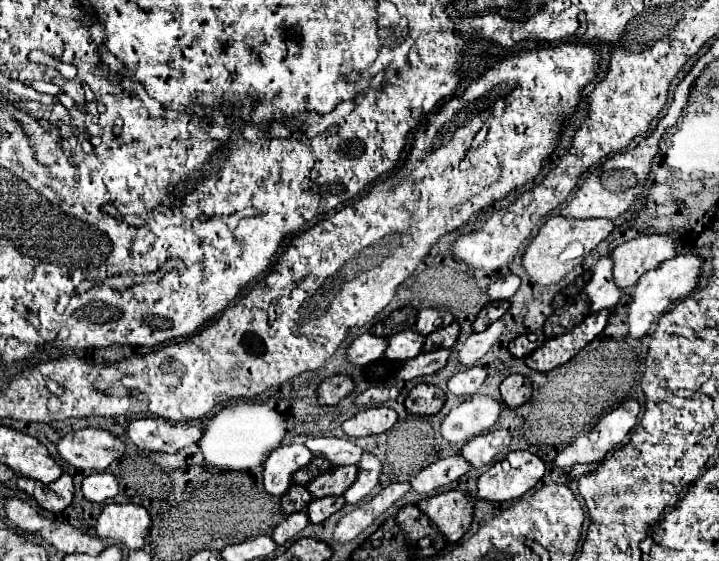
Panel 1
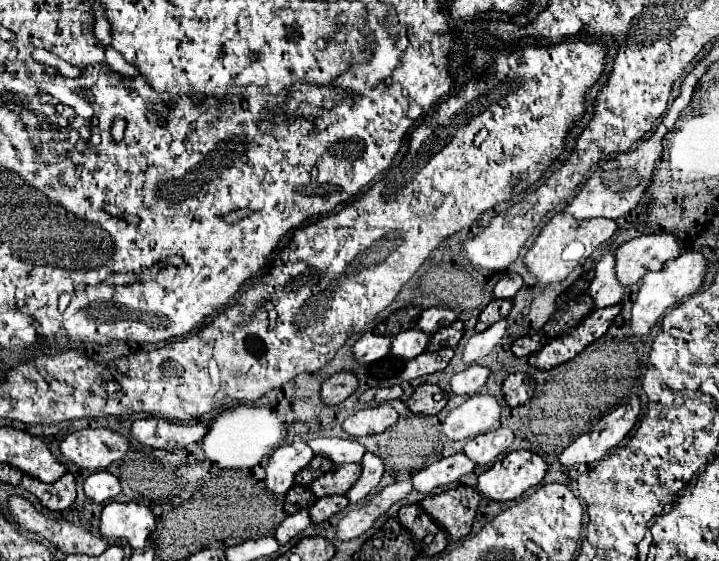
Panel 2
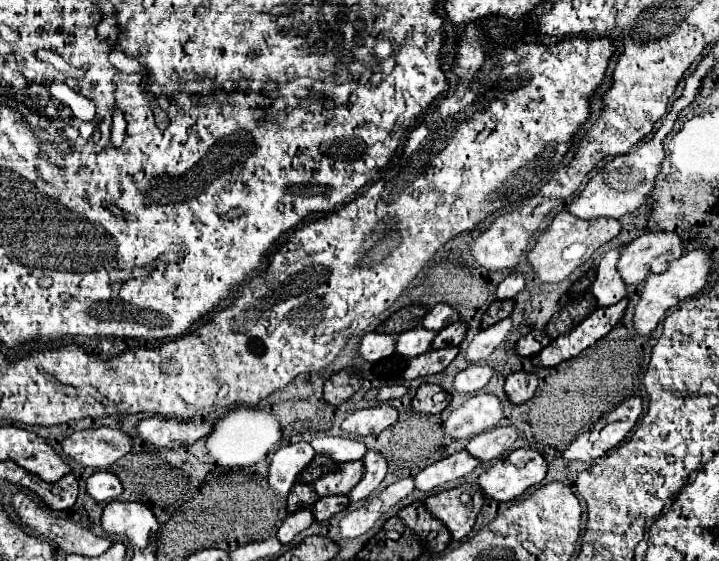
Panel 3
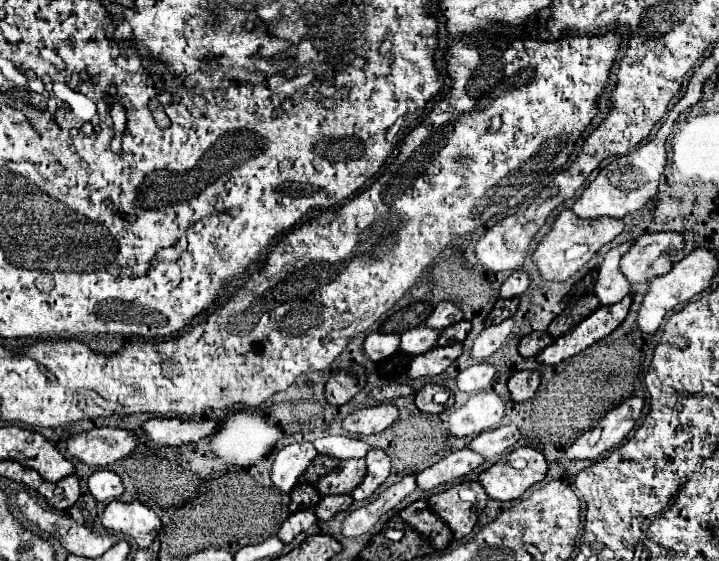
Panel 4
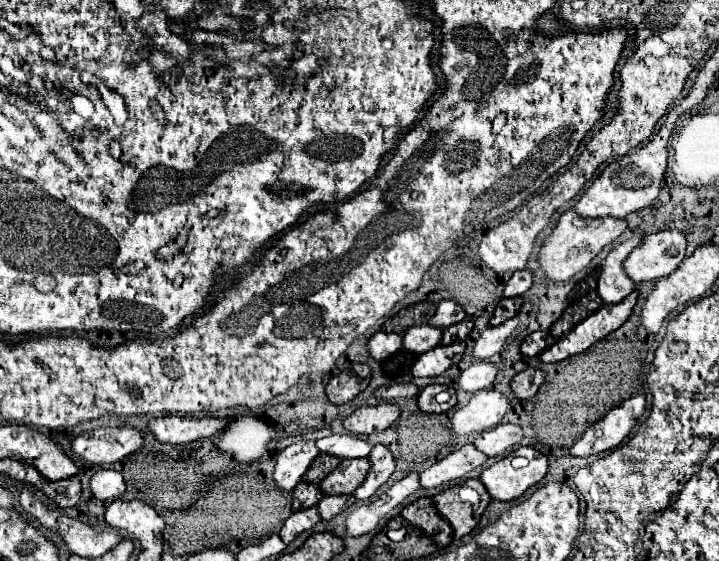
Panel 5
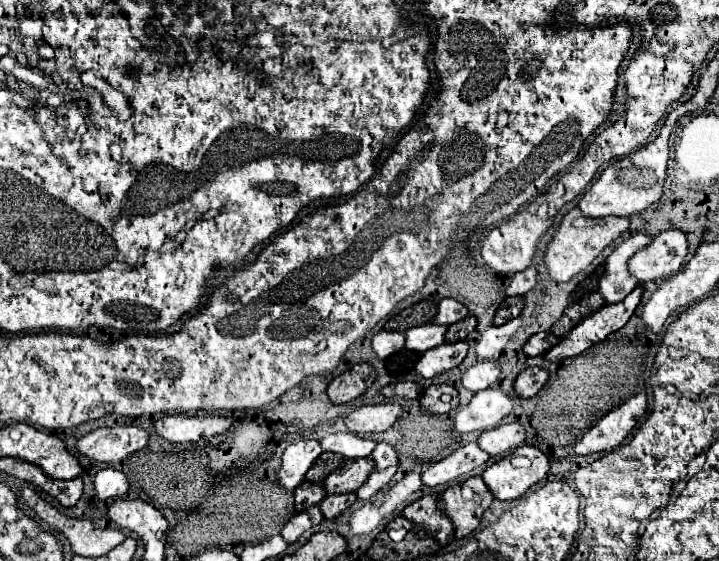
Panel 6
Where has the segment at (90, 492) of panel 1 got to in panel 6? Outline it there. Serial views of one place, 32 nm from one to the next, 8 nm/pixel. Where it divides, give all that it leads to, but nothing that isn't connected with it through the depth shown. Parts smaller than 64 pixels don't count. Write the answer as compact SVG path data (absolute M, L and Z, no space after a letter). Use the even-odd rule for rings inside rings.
M104 468L104 470L98 470L94 476L94 490L100 500L120 498L128 490L128 480L120 470Z

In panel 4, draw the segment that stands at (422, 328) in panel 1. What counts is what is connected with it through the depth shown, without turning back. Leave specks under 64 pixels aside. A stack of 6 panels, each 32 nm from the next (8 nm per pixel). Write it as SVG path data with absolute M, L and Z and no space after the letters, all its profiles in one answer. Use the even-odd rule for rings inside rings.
M440 302L434 308L434 312L426 318L426 326L428 328L436 328L436 330L444 330L446 326L450 326L454 322L460 322L460 320L462 320L460 308L456 308L450 302Z

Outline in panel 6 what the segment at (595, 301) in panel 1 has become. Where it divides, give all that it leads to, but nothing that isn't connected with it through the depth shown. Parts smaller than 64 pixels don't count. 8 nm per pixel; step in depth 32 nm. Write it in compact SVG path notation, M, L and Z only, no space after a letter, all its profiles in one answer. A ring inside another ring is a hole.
M636 234L634 238L628 238L620 246L616 246L614 252L606 258L606 268L600 278L600 294L608 304L622 302L638 286L638 282L628 274L626 262L636 250L644 248L648 240L650 236Z

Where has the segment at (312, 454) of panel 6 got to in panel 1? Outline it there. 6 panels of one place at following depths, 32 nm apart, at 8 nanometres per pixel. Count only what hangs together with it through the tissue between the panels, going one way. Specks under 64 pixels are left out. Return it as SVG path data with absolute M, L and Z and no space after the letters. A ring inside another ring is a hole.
M304 444L280 446L264 464L264 488L272 496L282 496L292 480L292 474L310 462L312 454Z

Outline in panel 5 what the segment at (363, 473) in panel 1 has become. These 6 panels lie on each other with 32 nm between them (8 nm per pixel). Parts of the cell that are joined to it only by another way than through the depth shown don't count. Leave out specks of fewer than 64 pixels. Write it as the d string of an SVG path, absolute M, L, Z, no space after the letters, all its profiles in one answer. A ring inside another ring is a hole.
M374 446L372 452L368 454L368 462L370 462L370 472L364 484L360 484L360 488L356 488L354 492L356 500L368 500L394 472L394 458L386 446Z

